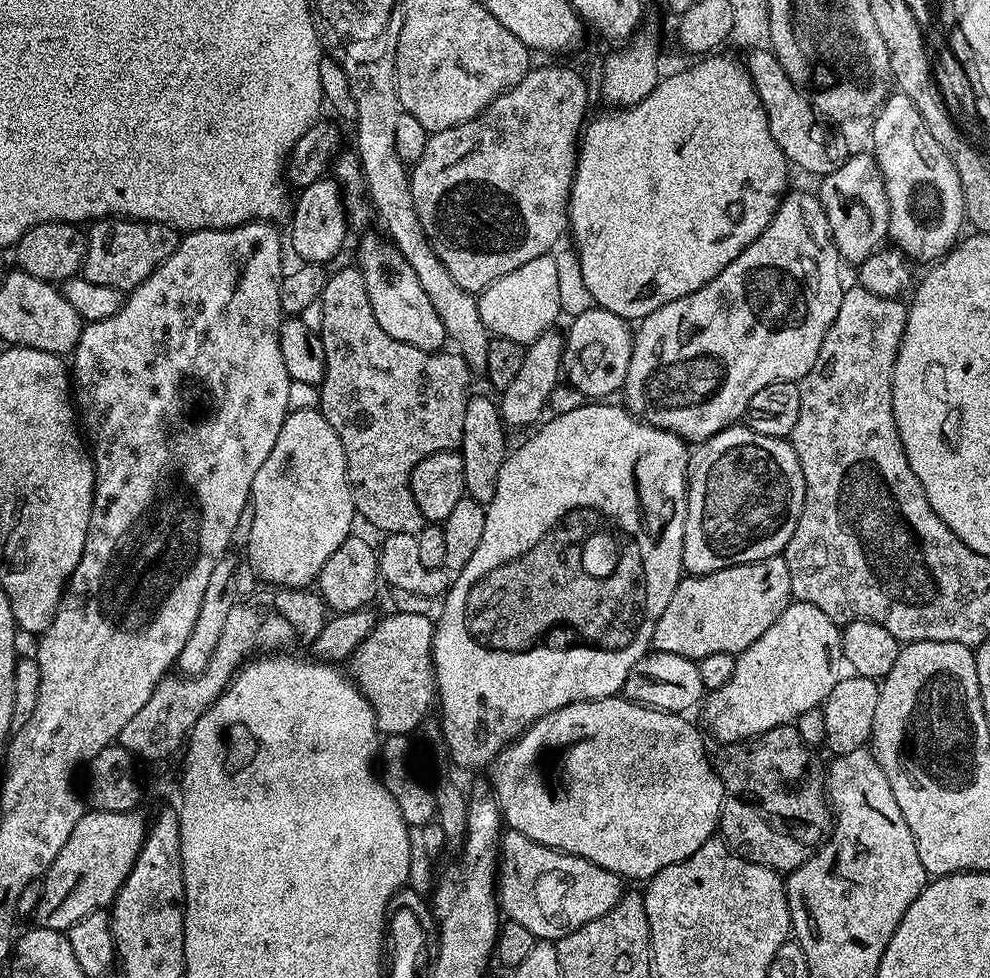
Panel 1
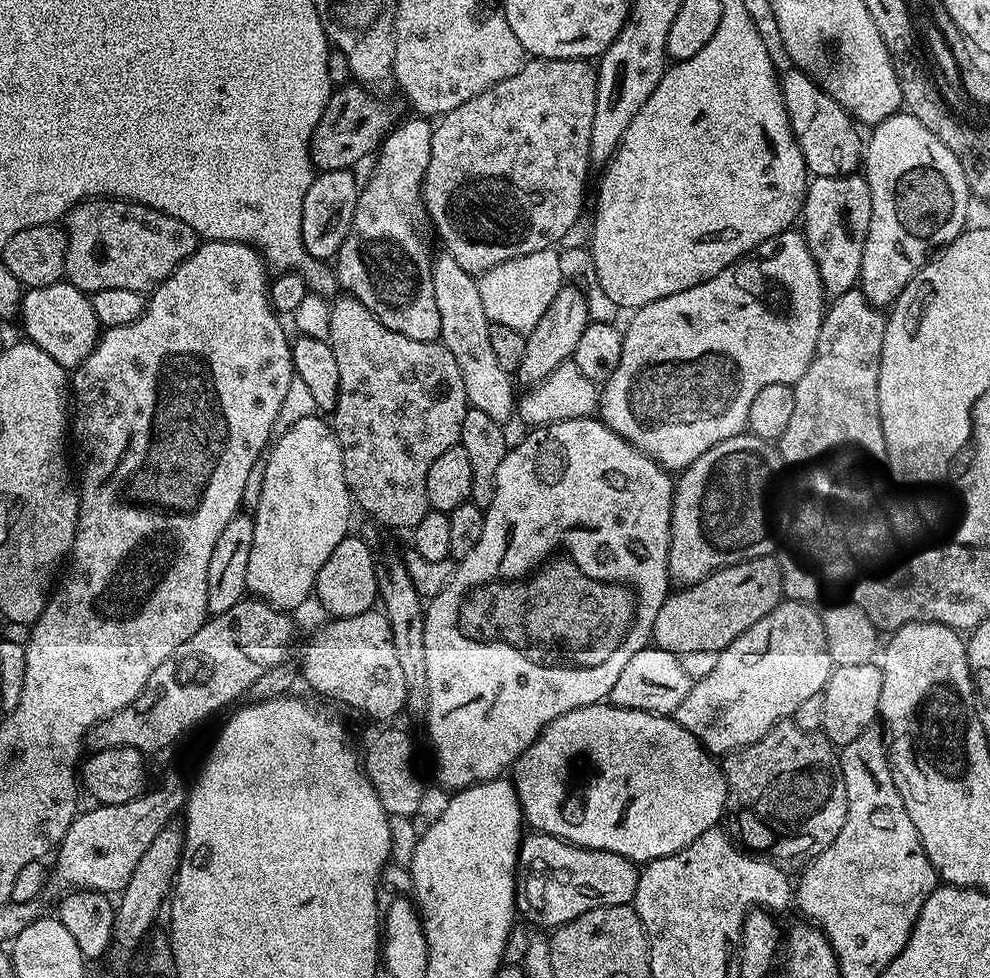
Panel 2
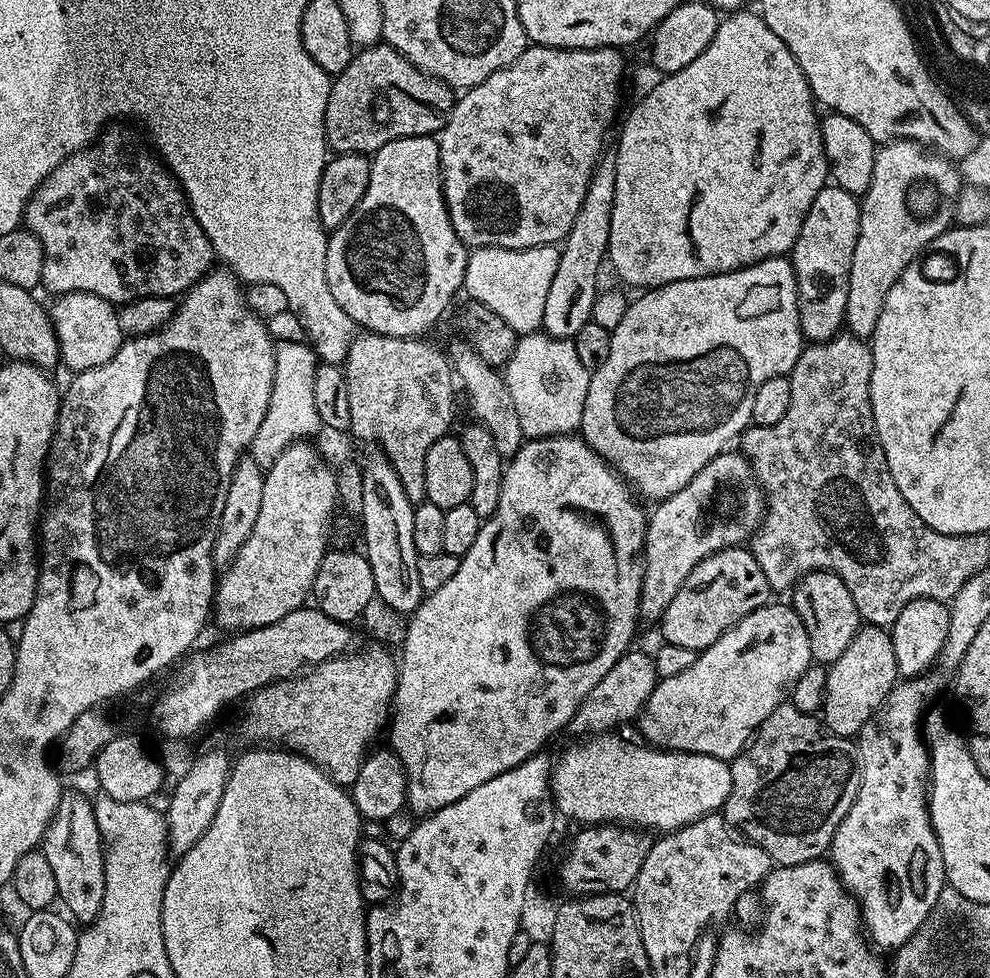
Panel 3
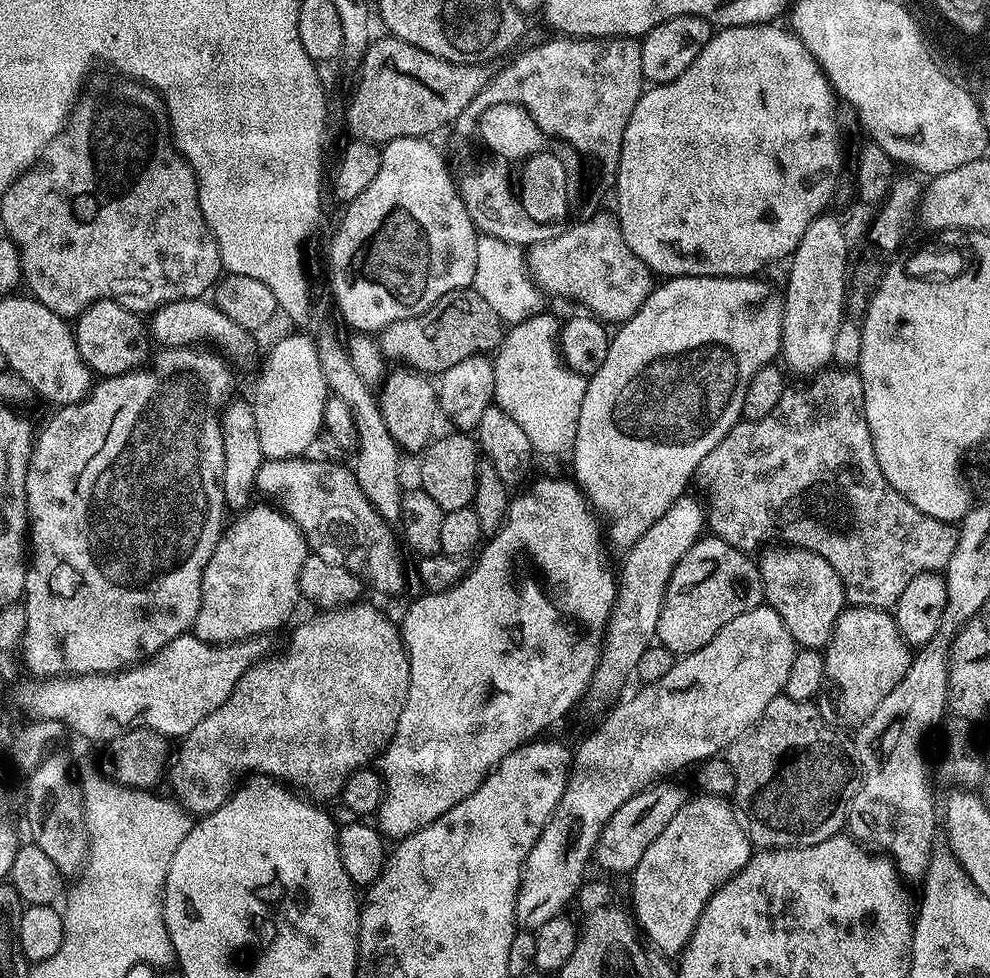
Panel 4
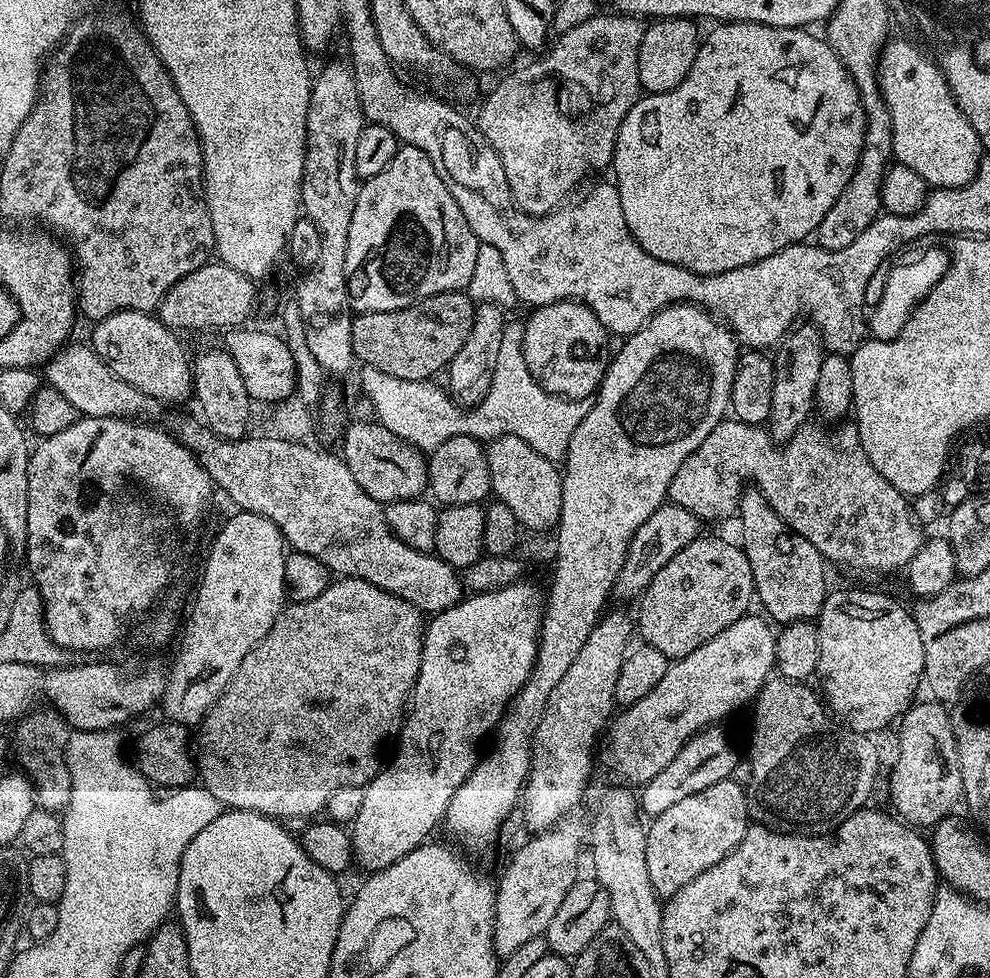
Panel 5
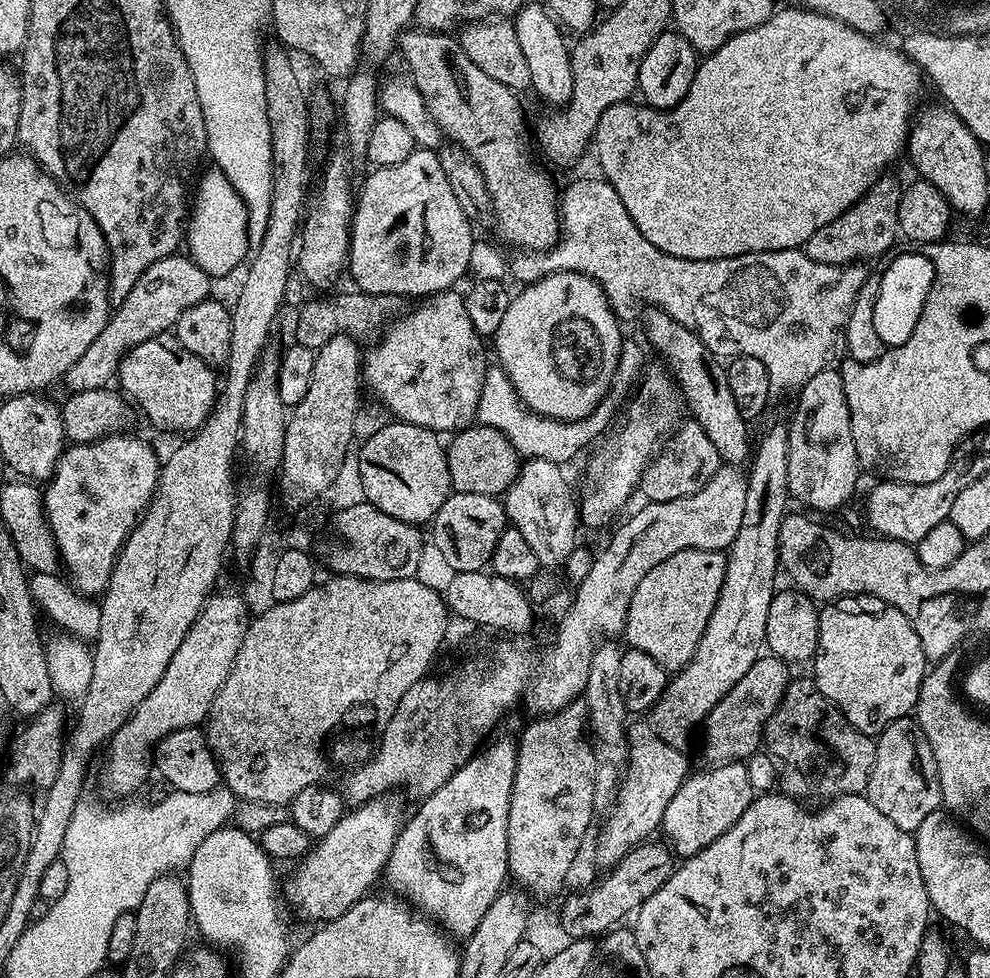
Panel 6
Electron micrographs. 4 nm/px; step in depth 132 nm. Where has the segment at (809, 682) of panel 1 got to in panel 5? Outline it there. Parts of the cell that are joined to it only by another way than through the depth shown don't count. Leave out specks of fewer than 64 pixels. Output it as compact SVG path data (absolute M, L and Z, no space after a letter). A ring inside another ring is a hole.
M749 614L742 617L738 622L726 626L722 634L714 634L710 642L698 646L694 654L686 654L680 660L669 663L666 674L662 674L662 682L658 682L658 686L654 686L646 698L638 698L638 702L627 705L621 711L624 713L621 716L619 713L611 721L602 752L604 748L604 764L620 779L617 781L628 786L649 784L655 776L662 774L662 770L666 770L666 766L670 766L670 761L677 756L678 750L682 750L682 746L686 746L691 736L704 728L719 725L724 722L720 720L734 715L747 704L749 707L755 701L776 667L776 632L773 625L763 615L760 616ZM565 818L544 832L535 833L516 853L504 868L496 884L496 921L494 922L494 946L497 957L514 954L518 946L530 942L530 938L545 935L550 918L562 898L576 885L576 863L580 851L586 848L586 828L575 824L575 819Z

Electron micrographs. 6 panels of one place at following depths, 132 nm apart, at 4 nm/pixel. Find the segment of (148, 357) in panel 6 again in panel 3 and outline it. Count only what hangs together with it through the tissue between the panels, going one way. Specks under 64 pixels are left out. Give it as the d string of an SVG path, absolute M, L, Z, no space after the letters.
M65 292L53 300L56 300L52 306L50 304L53 330L60 348L60 359L63 367L69 368L69 373L85 372L94 366L102 366L110 362L114 354L118 354L126 337L122 326L118 326L117 305L89 292Z

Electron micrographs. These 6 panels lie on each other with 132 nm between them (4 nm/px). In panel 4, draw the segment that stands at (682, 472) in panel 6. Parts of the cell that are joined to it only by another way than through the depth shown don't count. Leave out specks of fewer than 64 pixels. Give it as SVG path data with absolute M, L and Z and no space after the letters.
M825 370L809 384L812 385L801 392L785 390L778 406L774 406L766 418L741 419L718 446L702 458L694 484L704 491L707 527L711 535L725 540L739 552L752 554L769 542L783 542L816 552L834 566L844 583L844 599L849 605L895 609L910 578L920 572L947 569L954 546L958 546L957 525L921 514L886 482L866 422L859 371Z

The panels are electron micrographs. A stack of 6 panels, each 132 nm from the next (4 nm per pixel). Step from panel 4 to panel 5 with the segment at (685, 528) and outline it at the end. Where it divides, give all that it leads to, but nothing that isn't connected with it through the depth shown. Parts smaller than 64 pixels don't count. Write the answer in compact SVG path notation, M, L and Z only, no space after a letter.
M610 612L597 620L582 650L578 650L578 658L570 662L570 670L562 674L558 686L554 686L554 690L548 695L542 722L538 722L538 730L532 735L532 768L528 771L528 782L522 793L522 808L524 804L524 820L532 827L533 833L544 832L560 820L573 815L572 811L579 806L580 799L588 788L588 779L592 776L592 751L595 748L597 751L598 741L613 719L612 708L617 707L618 672L630 651L628 639L634 636L634 620L624 612Z

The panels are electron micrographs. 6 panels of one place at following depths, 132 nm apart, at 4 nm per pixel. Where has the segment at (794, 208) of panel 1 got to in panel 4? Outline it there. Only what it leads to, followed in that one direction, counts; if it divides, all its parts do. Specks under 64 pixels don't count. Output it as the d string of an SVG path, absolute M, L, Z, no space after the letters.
M674 276L657 283L652 293L642 302L638 314L615 329L614 335L609 339L606 358L602 366L593 376L587 377L586 398L582 398L582 414L578 414L578 434L570 453L572 468L576 471L575 483L584 494L584 499L594 509L595 515L601 521L608 523L606 540L616 548L627 550L672 508L672 503L689 491L693 483L698 466L718 442L735 424L739 424L744 414L746 402L746 386L750 386L750 378L758 374L763 364L771 364L781 355L782 342L782 300L776 296L760 281L760 278L733 278L731 276Z

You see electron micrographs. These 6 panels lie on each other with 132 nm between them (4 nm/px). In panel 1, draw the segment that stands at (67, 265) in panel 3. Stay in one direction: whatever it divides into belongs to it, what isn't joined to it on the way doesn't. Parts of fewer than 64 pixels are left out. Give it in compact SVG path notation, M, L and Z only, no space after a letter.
M120 218L115 222L93 223L91 228L88 257L84 260L82 274L90 282L121 290L137 288L161 262L176 252L176 247L181 242L177 229L168 224L133 222Z

